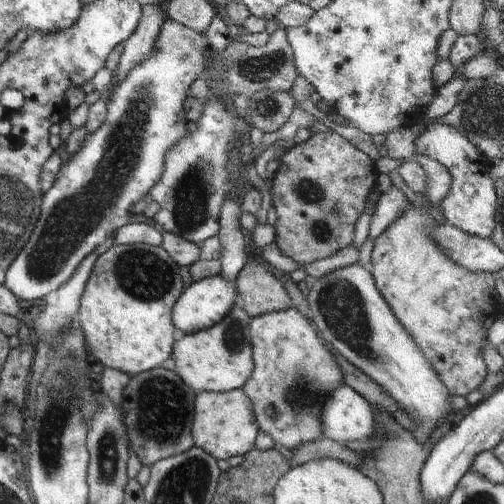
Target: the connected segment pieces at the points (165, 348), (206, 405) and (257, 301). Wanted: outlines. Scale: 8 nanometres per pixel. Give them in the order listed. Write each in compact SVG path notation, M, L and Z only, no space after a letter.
M135 243L114 244L102 249L82 294L77 321L94 361L132 376L160 367L172 357L174 344L179 337L172 324L172 308L184 290L180 270L181 267L161 247Z
M241 389L224 393L203 391L195 396L193 440L195 446L206 450L216 460L246 455L255 447L259 431L250 398Z
M252 261L236 278L237 296L246 313L253 318L293 306L277 271Z

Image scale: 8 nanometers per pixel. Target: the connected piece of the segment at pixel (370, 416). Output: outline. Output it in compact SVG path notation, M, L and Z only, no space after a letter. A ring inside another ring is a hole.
M345 383L334 388L322 406L322 437L342 445L373 436L374 411L356 390Z

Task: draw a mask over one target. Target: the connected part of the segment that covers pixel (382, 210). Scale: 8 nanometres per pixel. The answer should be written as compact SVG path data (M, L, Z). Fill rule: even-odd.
M395 185L388 188L384 194L381 194L376 204L374 215L370 221L368 238L372 240L378 238L410 206L411 204L402 190Z

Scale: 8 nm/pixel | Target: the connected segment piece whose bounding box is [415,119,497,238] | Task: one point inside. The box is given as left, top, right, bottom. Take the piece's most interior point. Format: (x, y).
(470, 206)

